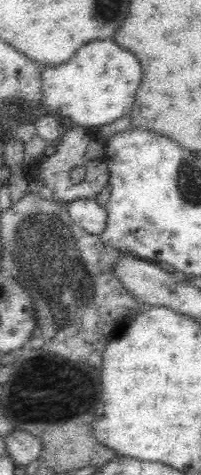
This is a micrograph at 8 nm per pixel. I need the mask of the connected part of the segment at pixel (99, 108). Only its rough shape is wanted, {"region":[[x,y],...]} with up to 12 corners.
{"region":[[91,41],[43,68],[43,106],[95,129],[129,115],[133,53]]}

